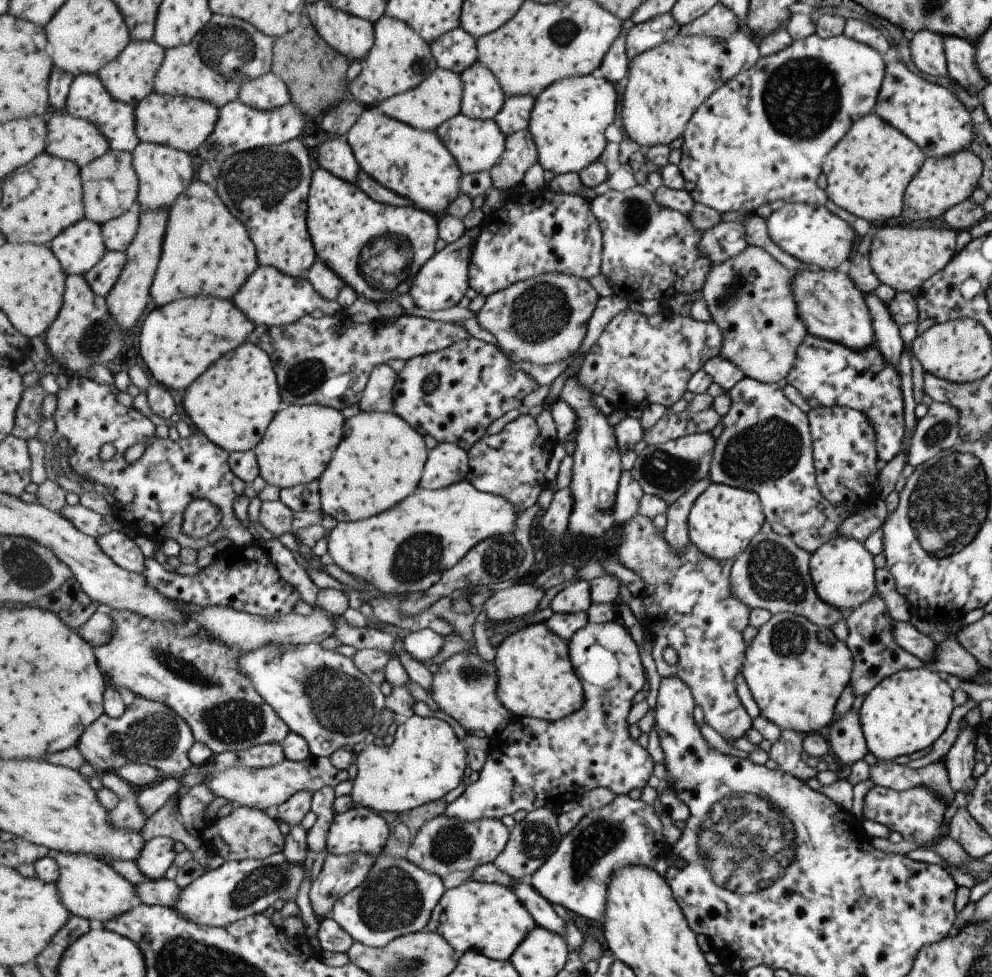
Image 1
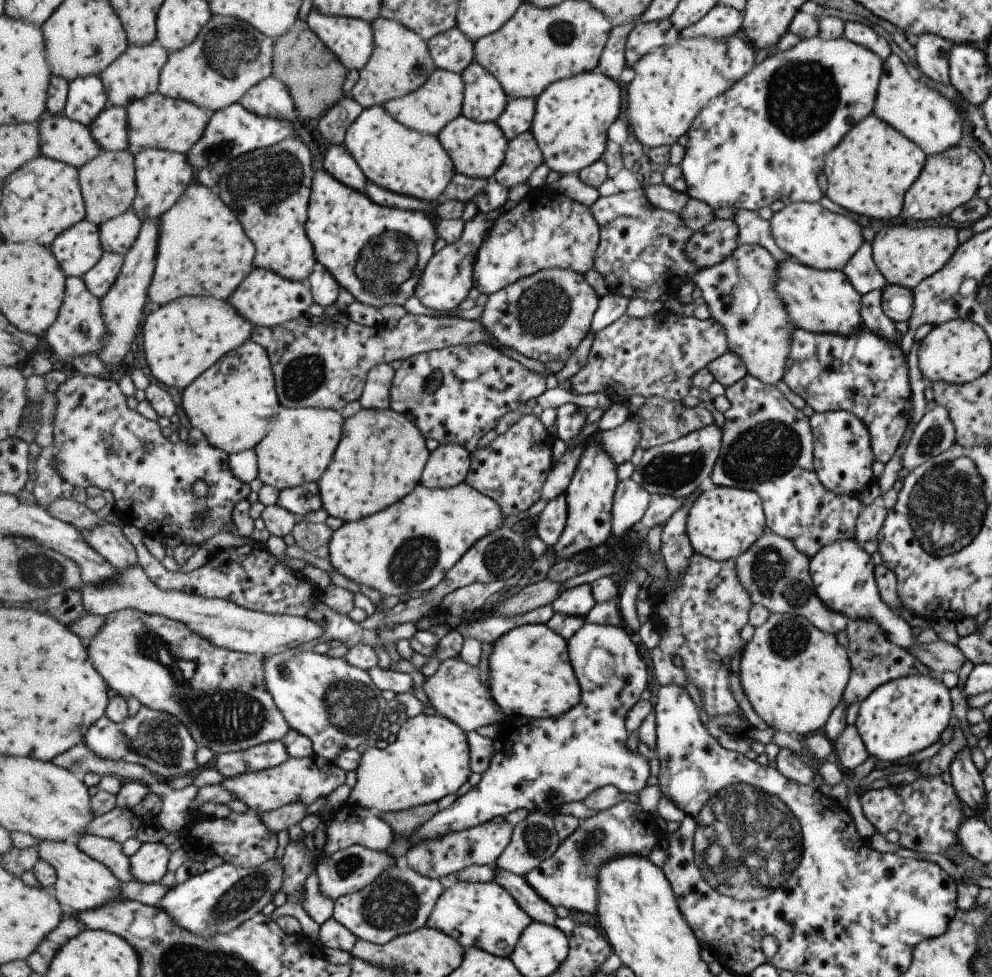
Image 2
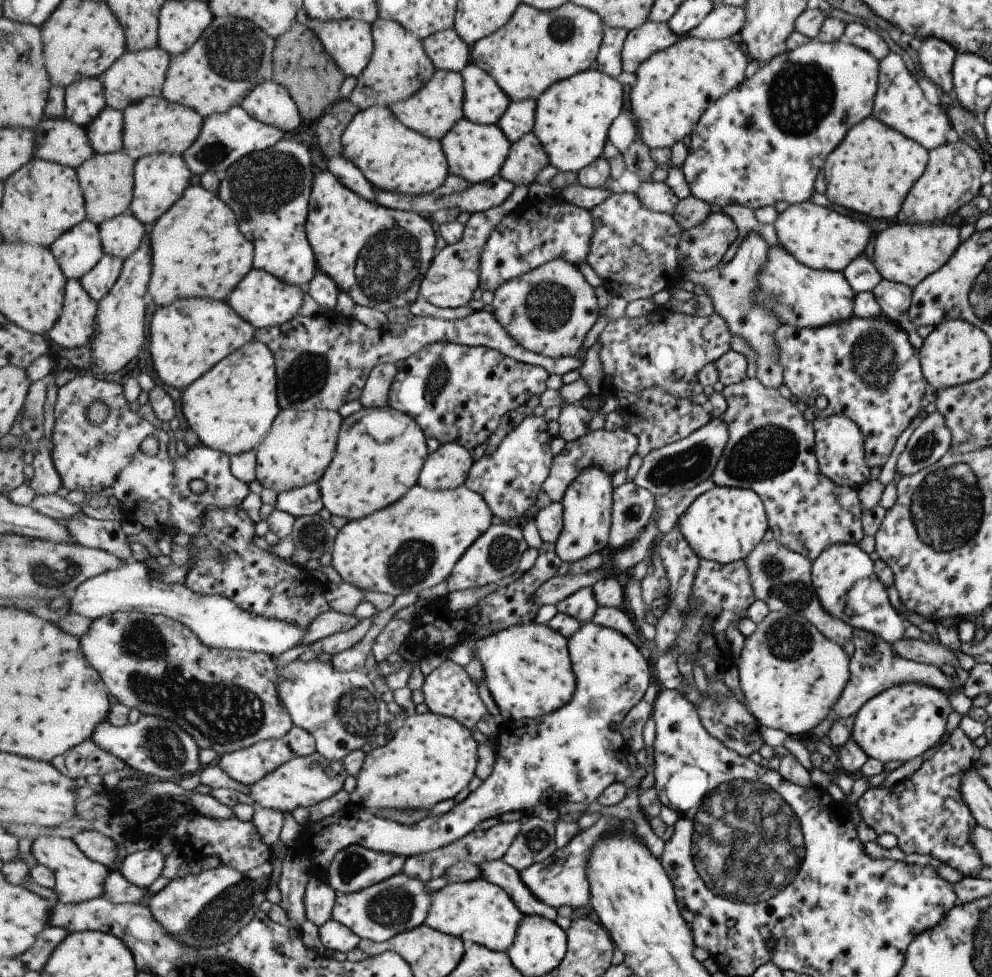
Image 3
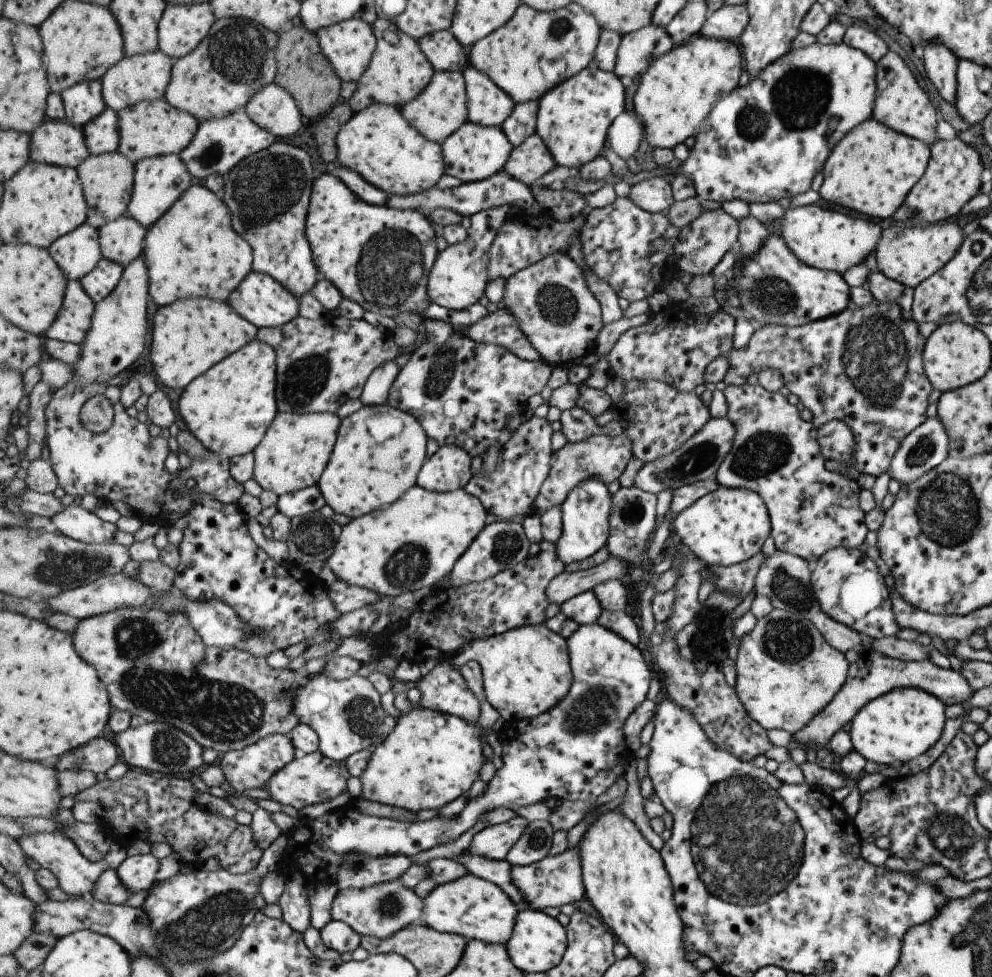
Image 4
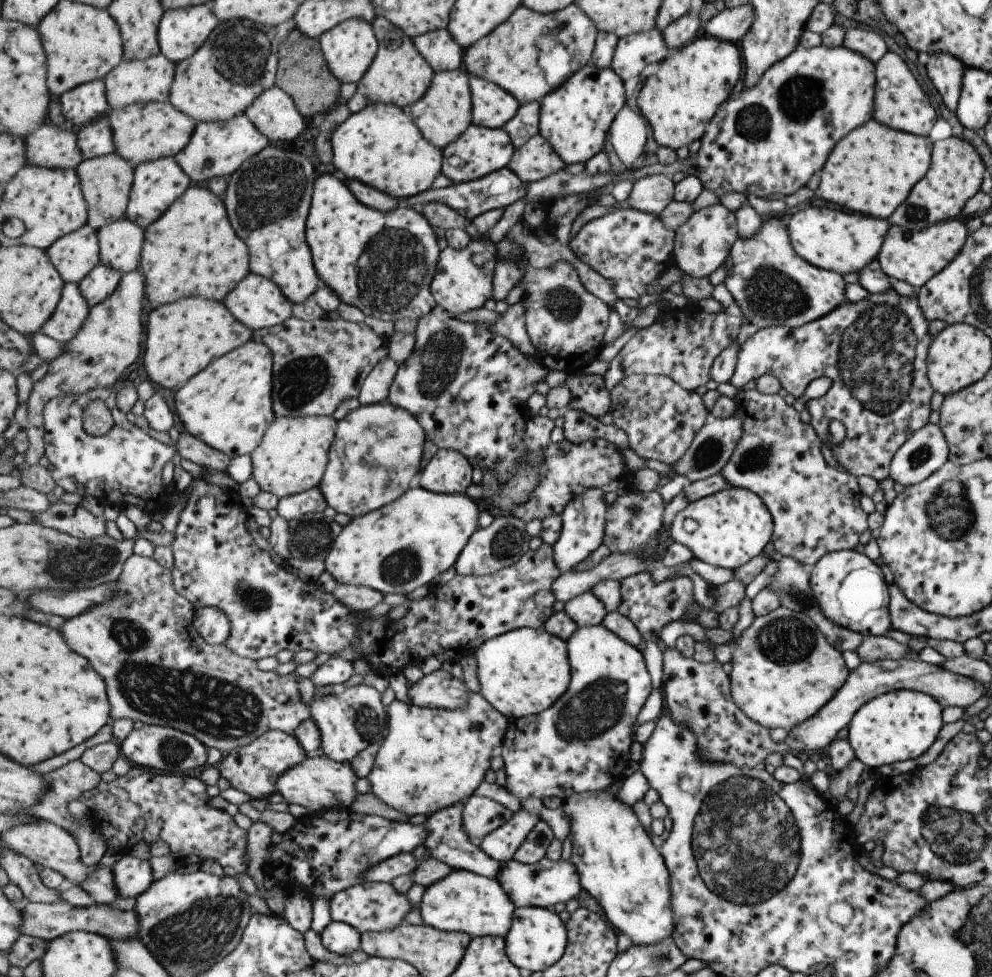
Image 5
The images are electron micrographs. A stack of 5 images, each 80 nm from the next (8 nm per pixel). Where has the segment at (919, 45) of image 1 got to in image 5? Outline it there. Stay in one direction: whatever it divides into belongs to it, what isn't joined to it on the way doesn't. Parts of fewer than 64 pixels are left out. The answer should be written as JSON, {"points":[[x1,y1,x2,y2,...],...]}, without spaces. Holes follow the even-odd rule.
{"points":[[931,52,928,55,925,64,927,77,941,96,945,107,955,113,961,91,961,74,963,74,964,66,957,58,943,52]]}

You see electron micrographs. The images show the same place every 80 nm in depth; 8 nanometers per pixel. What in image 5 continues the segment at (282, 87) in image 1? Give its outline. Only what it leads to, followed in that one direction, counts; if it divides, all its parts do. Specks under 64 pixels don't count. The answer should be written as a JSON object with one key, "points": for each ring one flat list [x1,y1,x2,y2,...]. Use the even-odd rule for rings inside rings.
{"points":[[277,86,265,90,249,106,246,114,271,142,282,142,288,146,299,138,307,126,292,96]]}

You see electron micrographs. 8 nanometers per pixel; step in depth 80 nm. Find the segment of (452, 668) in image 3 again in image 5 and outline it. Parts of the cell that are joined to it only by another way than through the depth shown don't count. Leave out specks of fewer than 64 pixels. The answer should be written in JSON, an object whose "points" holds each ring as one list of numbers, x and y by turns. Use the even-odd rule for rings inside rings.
{"points":[[441,669,409,687,408,698,412,704,427,709,461,710,469,700,465,684]]}

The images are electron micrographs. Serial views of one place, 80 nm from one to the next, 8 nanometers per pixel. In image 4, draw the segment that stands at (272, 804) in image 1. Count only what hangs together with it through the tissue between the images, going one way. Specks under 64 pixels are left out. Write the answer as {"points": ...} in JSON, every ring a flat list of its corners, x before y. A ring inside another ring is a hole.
{"points":[[320,750,309,755,299,754,293,762,285,769,279,770,269,784,265,786,265,790,269,792,270,800,283,805,294,807,298,811,306,806,313,804,323,804,323,802,331,802,337,796,349,792,349,778,351,773,348,770,347,761,336,762,331,758,324,756]]}

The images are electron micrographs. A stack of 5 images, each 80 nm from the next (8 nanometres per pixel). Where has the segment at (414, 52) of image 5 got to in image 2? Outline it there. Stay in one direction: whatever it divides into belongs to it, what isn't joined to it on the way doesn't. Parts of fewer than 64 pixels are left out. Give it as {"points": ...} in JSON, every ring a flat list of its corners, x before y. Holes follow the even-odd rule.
{"points":[[380,17,372,24,375,35,375,51,352,88,350,96,365,109,384,106,389,100,402,98,421,89,438,67,431,55,429,44,415,31,399,22]]}

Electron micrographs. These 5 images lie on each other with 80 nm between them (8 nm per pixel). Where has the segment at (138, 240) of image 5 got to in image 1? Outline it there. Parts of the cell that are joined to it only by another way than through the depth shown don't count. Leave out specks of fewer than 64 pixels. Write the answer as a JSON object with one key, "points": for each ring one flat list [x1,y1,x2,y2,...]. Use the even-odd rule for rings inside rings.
{"points":[[137,207,131,208,125,214,103,224,104,241,109,251,123,251,137,236,141,212]]}

